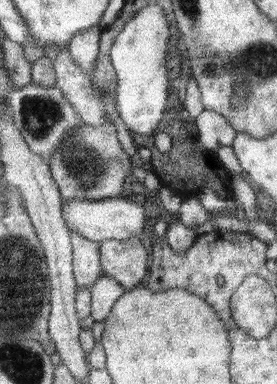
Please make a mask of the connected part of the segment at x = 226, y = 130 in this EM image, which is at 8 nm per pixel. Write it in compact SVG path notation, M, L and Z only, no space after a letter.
M203 111L196 118L197 139L206 149L216 151L233 145L238 134L229 120L215 111Z

